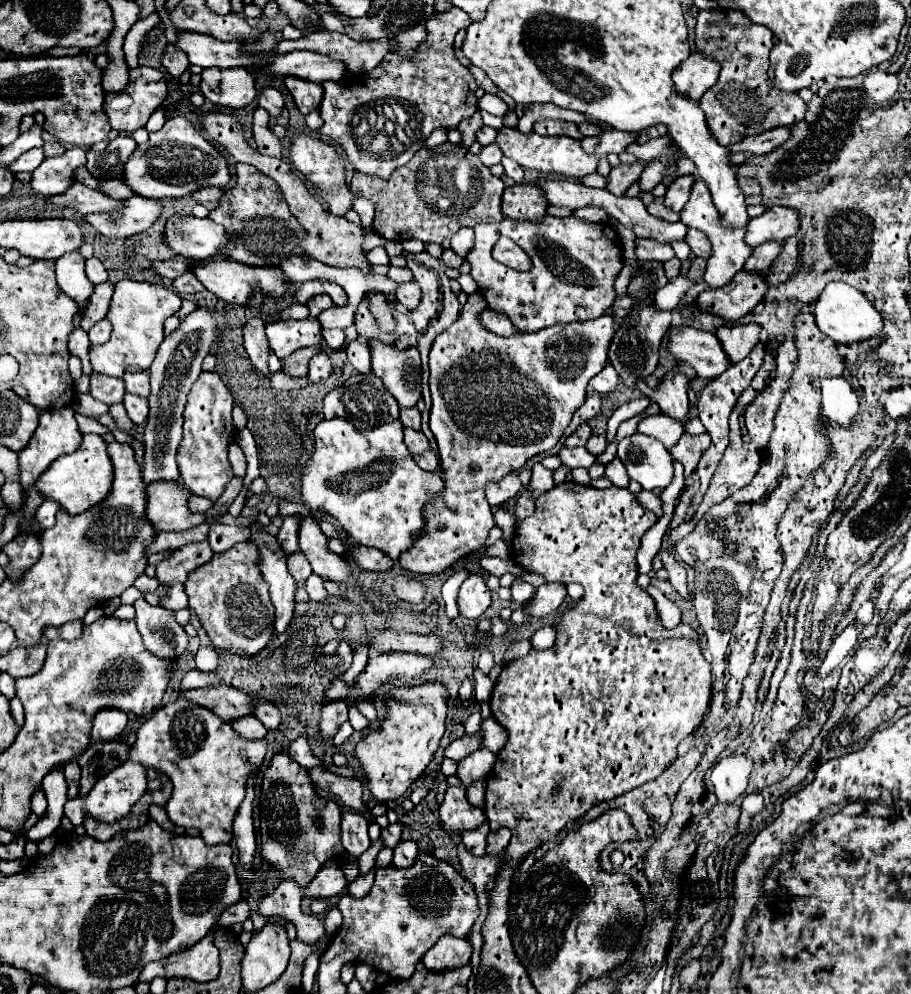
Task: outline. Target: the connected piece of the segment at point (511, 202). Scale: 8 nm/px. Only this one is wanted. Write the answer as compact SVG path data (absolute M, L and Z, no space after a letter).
M514 184L502 194L502 214L508 218L540 222L544 218L548 202L534 184Z

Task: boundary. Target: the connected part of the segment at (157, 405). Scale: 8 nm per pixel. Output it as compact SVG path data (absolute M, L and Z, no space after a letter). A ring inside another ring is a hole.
M194 310L188 314L180 326L164 338L162 348L158 350L152 366L148 368L150 374L150 414L144 426L144 464L142 464L142 478L146 484L152 482L178 482L180 472L176 464L176 450L182 438L182 412L186 404L186 396L200 376L200 364L208 354L210 346L216 342L216 336L224 328L224 316L218 312L208 310Z

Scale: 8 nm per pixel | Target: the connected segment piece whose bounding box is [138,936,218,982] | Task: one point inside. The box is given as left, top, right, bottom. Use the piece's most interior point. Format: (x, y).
(200, 963)

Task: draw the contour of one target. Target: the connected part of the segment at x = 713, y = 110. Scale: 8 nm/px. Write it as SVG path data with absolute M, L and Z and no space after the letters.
M732 8L700 10L696 22L696 50L706 58L720 62L718 82L704 92L700 108L704 110L710 134L722 146L738 142L748 134L762 134L778 126L792 126L804 118L806 104L798 94L776 90L768 80L768 54L772 50L772 32L766 26L748 22Z

